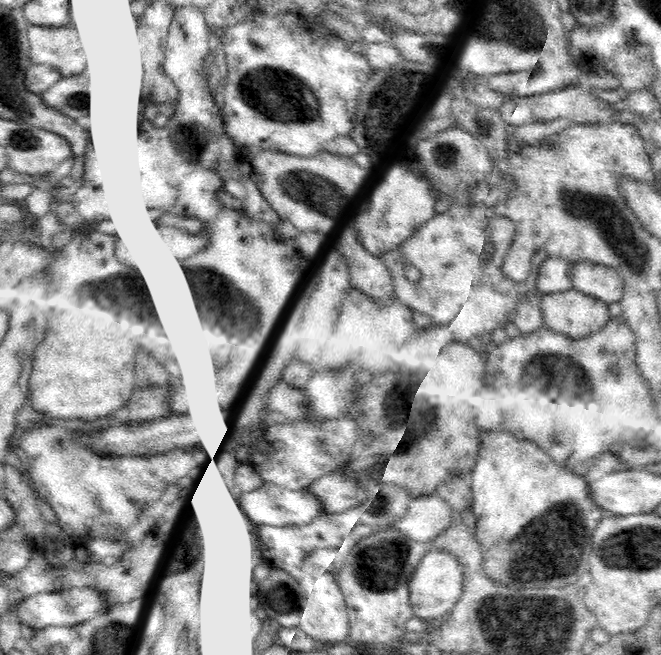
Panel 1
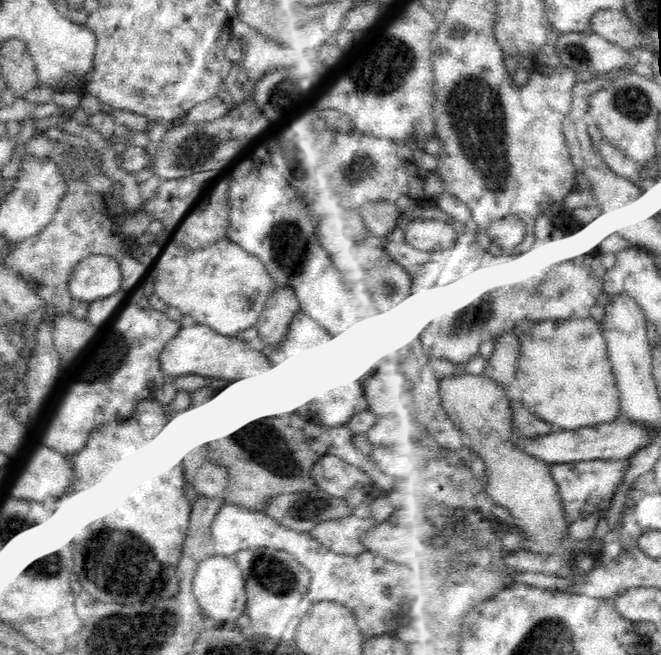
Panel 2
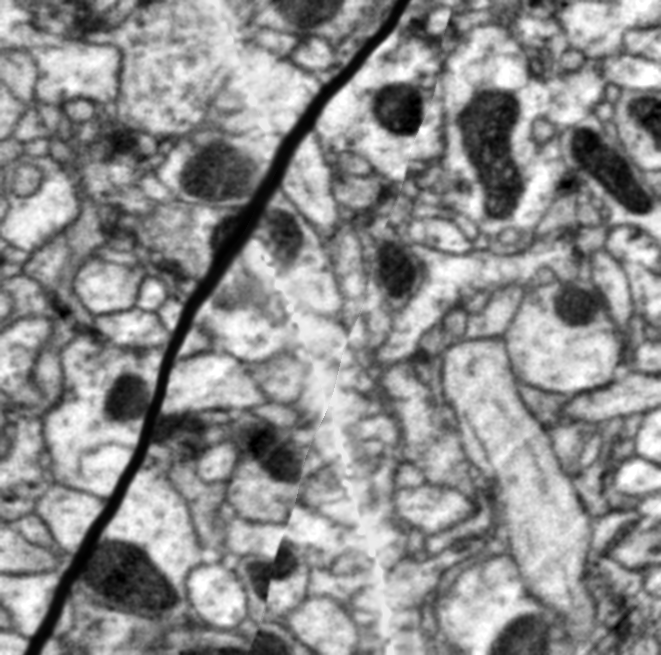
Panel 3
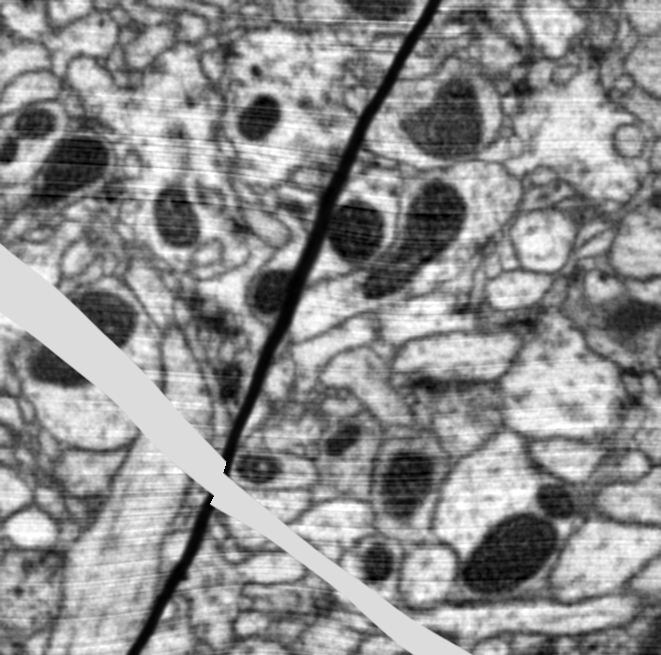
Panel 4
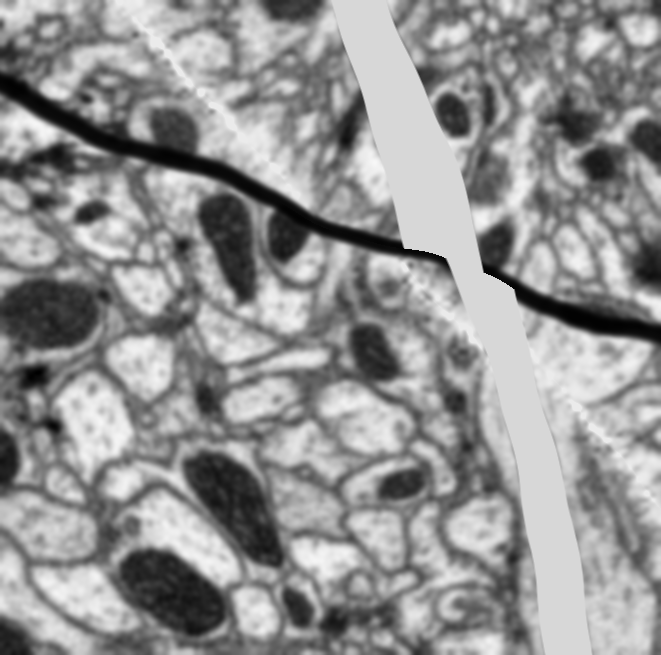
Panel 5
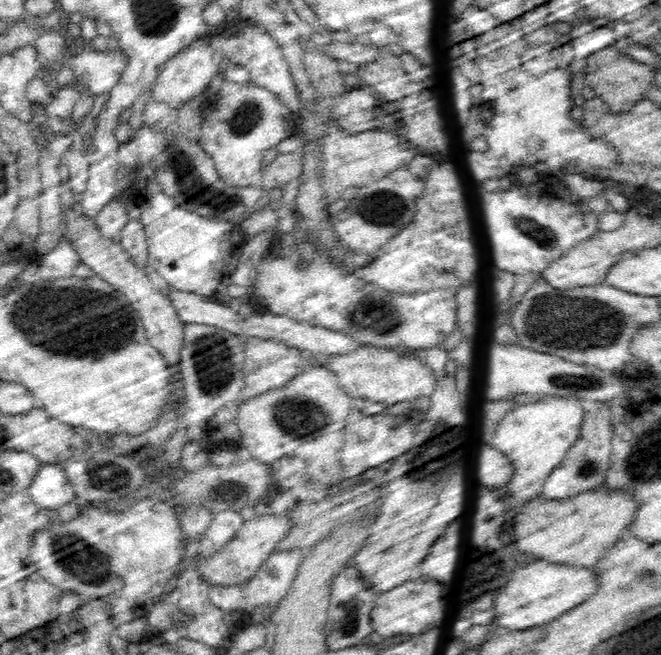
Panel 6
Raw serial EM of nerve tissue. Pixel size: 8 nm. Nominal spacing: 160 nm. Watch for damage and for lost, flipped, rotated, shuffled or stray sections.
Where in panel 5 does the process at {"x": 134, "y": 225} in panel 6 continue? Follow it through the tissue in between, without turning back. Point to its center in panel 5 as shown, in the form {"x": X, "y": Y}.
{"x": 540, "y": 266}

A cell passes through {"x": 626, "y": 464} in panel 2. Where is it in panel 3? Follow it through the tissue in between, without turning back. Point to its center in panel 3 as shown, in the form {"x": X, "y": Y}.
{"x": 570, "y": 440}

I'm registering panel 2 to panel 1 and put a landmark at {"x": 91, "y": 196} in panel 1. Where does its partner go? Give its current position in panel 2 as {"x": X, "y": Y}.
{"x": 564, "y": 170}

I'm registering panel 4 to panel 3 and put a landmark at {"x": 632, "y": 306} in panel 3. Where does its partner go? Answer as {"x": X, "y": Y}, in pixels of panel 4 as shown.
{"x": 20, "y": 359}

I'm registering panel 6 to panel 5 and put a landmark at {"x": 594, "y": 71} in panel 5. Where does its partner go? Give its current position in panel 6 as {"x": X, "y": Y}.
{"x": 82, "y": 88}

